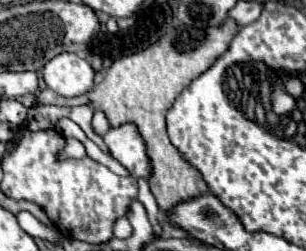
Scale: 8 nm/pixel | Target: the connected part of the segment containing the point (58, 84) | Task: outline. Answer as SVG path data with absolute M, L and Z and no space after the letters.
M62 52L54 56L44 66L42 74L44 74L44 82L48 84L48 88L66 98L82 96L94 86L94 70L78 54Z

